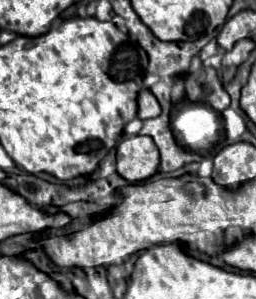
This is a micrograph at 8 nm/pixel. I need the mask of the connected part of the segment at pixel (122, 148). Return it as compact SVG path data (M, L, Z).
M149 136L123 138L117 146L117 174L127 182L143 182L159 170L159 150Z

